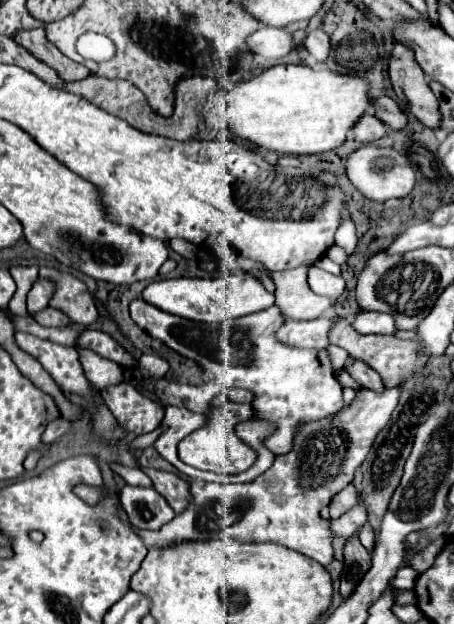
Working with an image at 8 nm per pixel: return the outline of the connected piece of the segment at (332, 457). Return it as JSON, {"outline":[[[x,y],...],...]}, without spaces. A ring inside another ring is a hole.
{"outline":[[[402,386],[384,388],[382,392],[374,392],[374,390],[370,390],[370,388],[360,388],[360,390],[356,390],[356,398],[354,398],[354,402],[352,402],[350,406],[344,406],[340,412],[330,414],[330,416],[326,416],[326,418],[322,418],[322,420],[302,424],[302,426],[296,430],[296,434],[294,434],[292,450],[290,450],[288,454],[276,456],[276,458],[274,458],[272,468],[268,468],[268,472],[264,472],[262,476],[258,476],[254,482],[248,482],[248,484],[218,484],[218,482],[202,482],[202,480],[192,480],[192,482],[190,482],[190,504],[186,506],[186,510],[184,510],[182,514],[178,514],[172,522],[168,522],[168,524],[166,524],[164,528],[160,528],[158,532],[138,530],[138,528],[134,528],[134,530],[136,530],[136,532],[140,532],[140,536],[144,538],[144,544],[146,544],[148,548],[150,548],[150,546],[162,546],[162,544],[172,544],[172,540],[212,540],[212,538],[216,538],[216,534],[218,534],[218,536],[236,536],[238,540],[258,540],[258,542],[270,542],[270,540],[272,540],[272,542],[276,542],[276,544],[284,544],[286,548],[296,550],[296,552],[300,552],[300,554],[304,554],[304,556],[308,556],[308,558],[316,560],[316,562],[318,562],[318,564],[322,564],[322,566],[330,564],[330,562],[332,562],[332,558],[334,558],[334,556],[332,556],[332,554],[334,554],[334,550],[332,550],[332,534],[330,534],[330,528],[328,528],[328,524],[330,524],[330,522],[320,518],[320,510],[328,504],[328,500],[330,500],[336,492],[340,492],[340,488],[344,488],[346,484],[350,484],[350,482],[352,482],[356,468],[364,462],[364,458],[366,458],[366,454],[370,452],[370,448],[372,448],[372,444],[374,444],[374,440],[376,440],[378,432],[380,432],[380,430],[388,424],[390,414],[392,414],[392,410],[394,410],[394,408],[396,408],[396,404],[398,404],[400,390],[402,390]]]}

